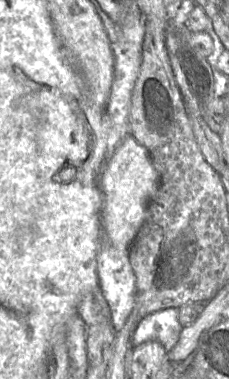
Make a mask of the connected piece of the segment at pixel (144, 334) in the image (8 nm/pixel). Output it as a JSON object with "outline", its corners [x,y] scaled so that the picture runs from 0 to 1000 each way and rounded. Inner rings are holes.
{"outline":[[[777,813],[694,818],[633,834],[603,852],[576,889],[581,913],[681,897],[725,926],[742,926],[777,902],[795,868]]]}

